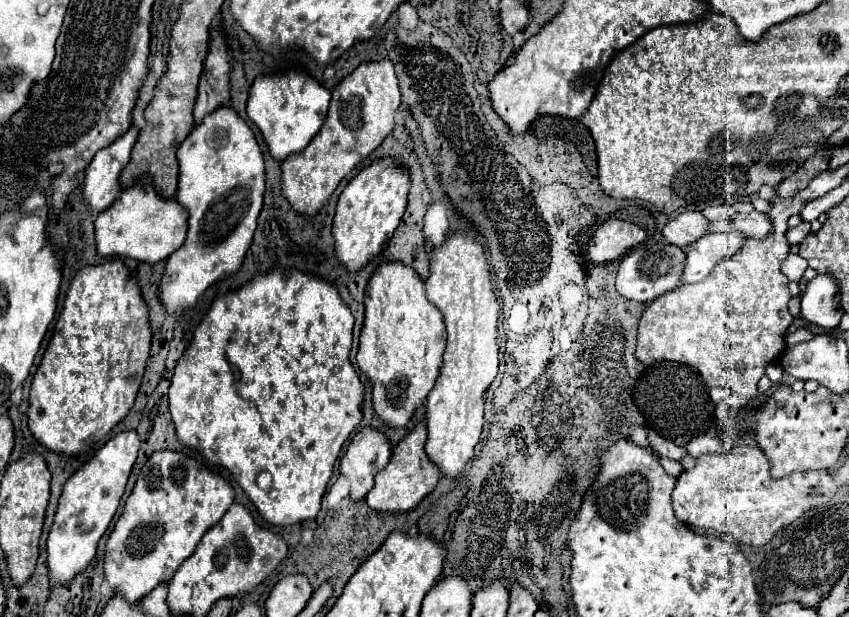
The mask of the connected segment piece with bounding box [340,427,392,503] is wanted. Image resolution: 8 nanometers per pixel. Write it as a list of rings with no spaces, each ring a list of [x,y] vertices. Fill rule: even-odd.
[[[370,427],[350,441],[348,451],[340,459],[340,475],[350,481],[350,499],[354,503],[366,499],[374,487],[374,477],[390,461],[390,449],[388,439]]]

